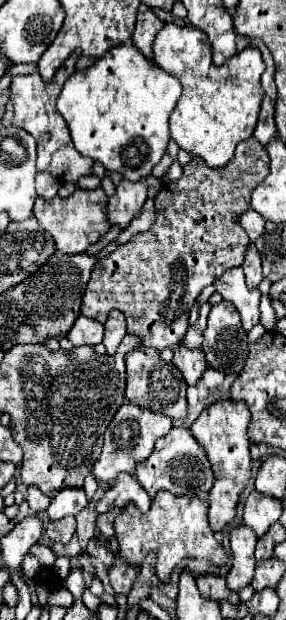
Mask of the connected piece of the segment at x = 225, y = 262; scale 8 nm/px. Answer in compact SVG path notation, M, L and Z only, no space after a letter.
M254 137L242 141L236 147L236 155L222 169L208 167L200 157L192 157L192 161L184 167L184 173L178 181L166 183L154 203L156 203L156 221L154 225L134 235L128 243L118 245L116 251L96 261L92 269L92 277L88 281L84 299L82 299L82 315L96 319L100 323L106 321L112 309L118 309L126 315L128 333L140 335L144 339L144 347L166 349L182 343L182 337L188 329L188 313L194 305L196 297L204 287L212 285L226 269L240 267L244 261L244 249L250 243L248 233L238 223L238 217L250 209L250 195L254 187L270 173L270 159L262 143Z

